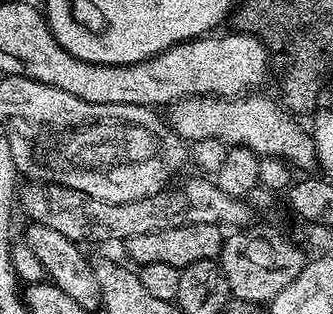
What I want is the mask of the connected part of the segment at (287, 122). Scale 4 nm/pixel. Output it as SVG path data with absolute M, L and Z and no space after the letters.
M264 93L245 94L235 98L190 97L188 100L178 101L168 111L170 127L185 141L197 143L204 138L218 138L231 146L247 146L260 157L276 157L295 168L313 168L317 162L313 136L292 120L293 116L275 98L272 100L264 96Z

